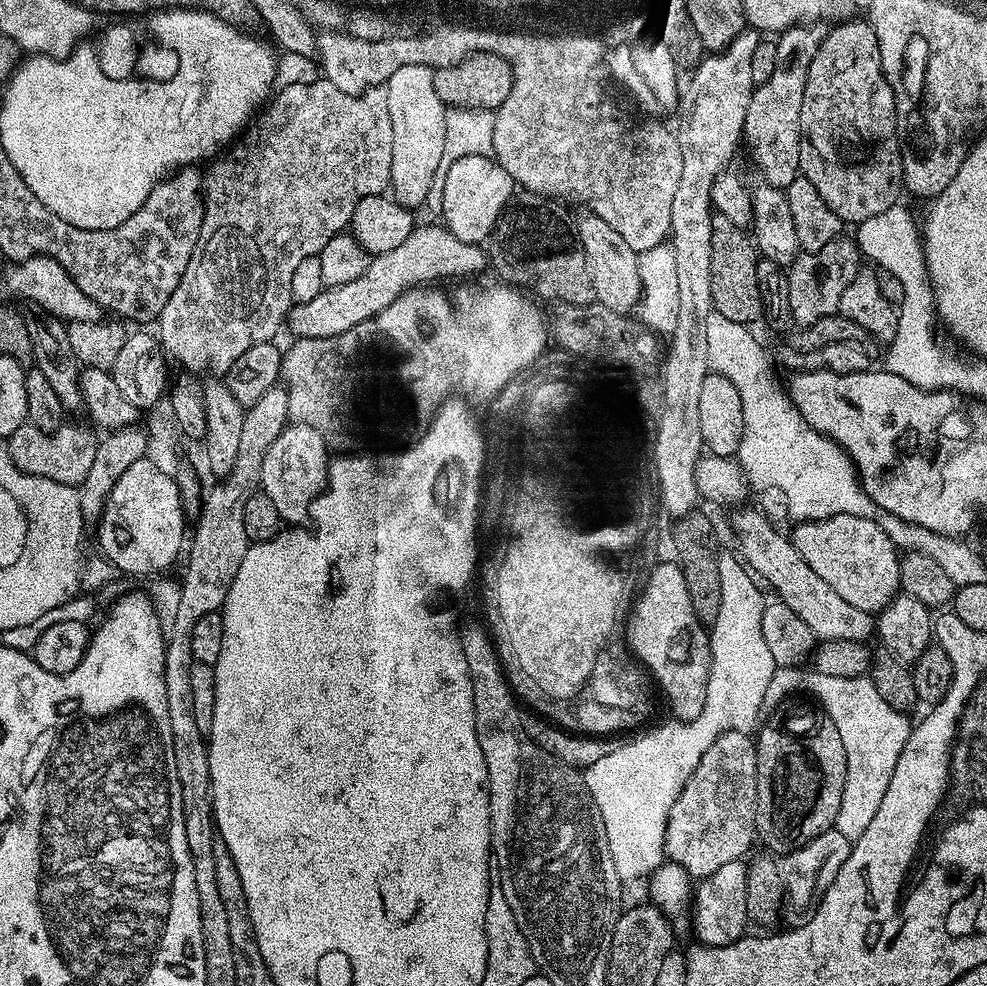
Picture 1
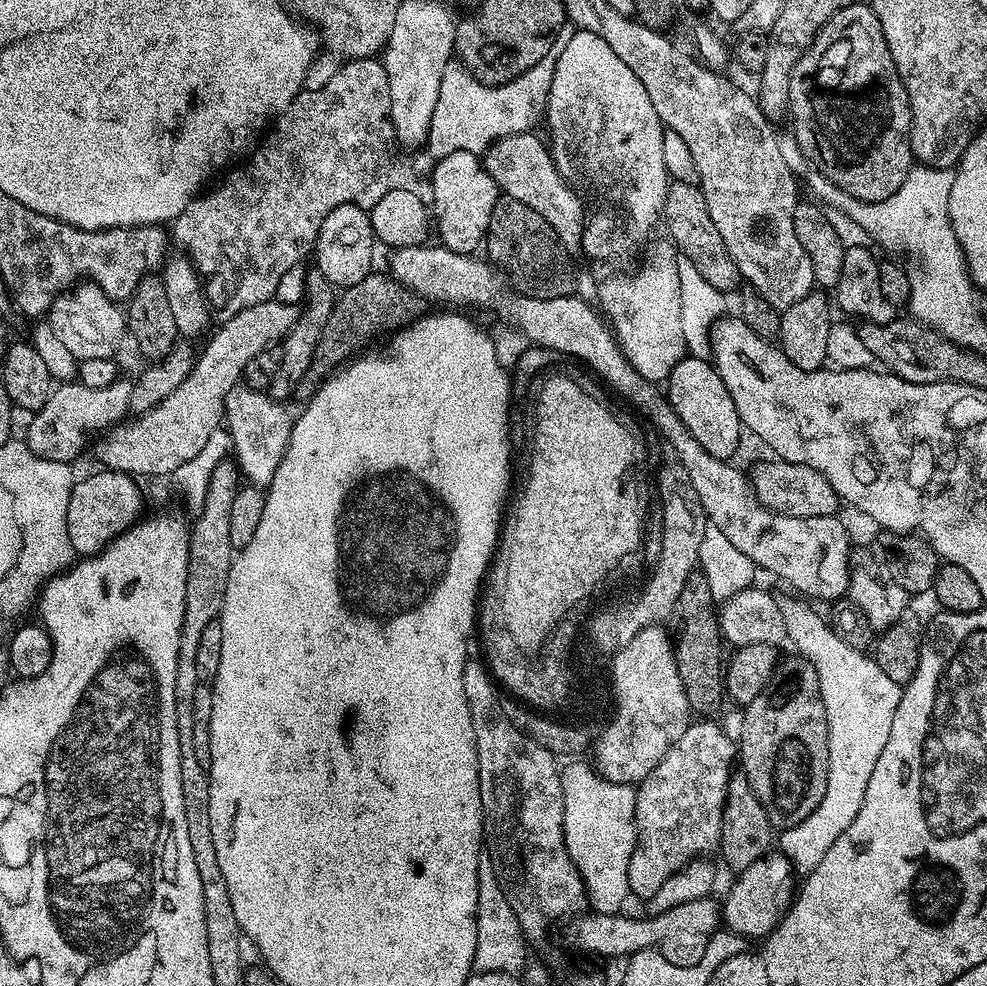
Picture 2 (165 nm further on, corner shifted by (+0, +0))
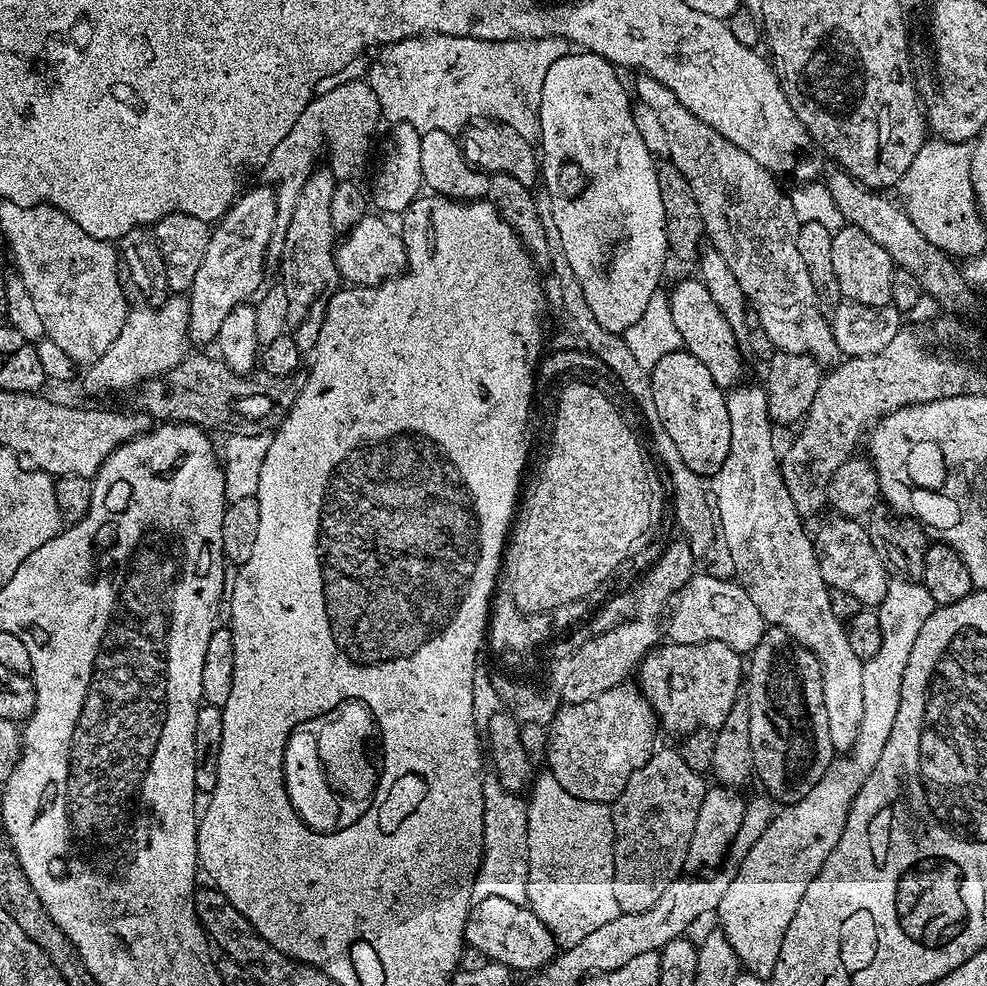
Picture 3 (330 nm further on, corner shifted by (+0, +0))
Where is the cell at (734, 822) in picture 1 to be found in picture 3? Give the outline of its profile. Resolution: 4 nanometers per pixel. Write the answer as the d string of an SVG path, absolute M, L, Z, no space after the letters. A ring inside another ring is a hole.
M675 747L653 751L643 766L630 774L622 794L611 805L616 837L612 843L610 899L620 912L641 912L654 906L662 890L685 871L684 859L706 791L704 779L686 766Z

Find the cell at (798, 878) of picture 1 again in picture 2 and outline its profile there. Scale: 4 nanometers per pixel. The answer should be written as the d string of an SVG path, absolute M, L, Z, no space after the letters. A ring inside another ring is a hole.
M769 854L755 860L749 868L743 869L732 884L724 904L722 900L722 920L726 928L747 938L767 937L780 923L794 900L792 876L794 869L791 860L783 854Z

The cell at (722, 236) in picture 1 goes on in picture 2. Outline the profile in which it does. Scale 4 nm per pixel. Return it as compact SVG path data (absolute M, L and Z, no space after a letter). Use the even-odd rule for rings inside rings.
M672 182L668 185L668 193L664 199L664 211L662 213L663 223L668 223L667 235L673 245L685 256L698 266L698 274L710 282L720 292L731 293L730 290L737 283L741 283L740 271L736 263L730 258L710 214L706 210L706 202L699 187L692 182Z

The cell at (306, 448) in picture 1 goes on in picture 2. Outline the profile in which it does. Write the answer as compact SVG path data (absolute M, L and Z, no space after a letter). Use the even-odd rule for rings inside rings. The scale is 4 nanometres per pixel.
M242 382L232 387L230 392L226 394L224 424L232 439L234 460L241 471L241 475L253 487L266 488L270 485L278 466L284 460L285 451L292 437L292 425L294 423L293 413L290 414L284 407L286 406L279 401L274 401L265 391Z

